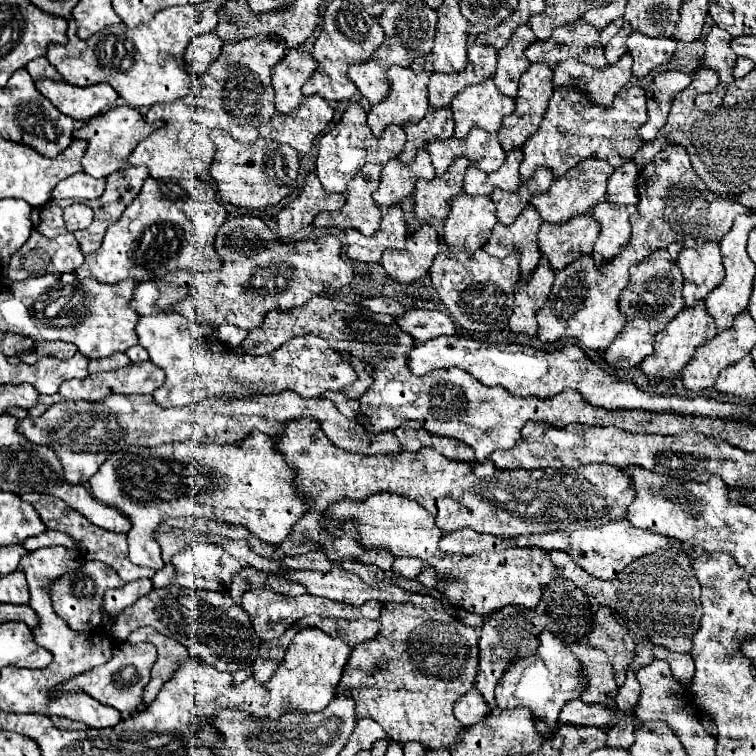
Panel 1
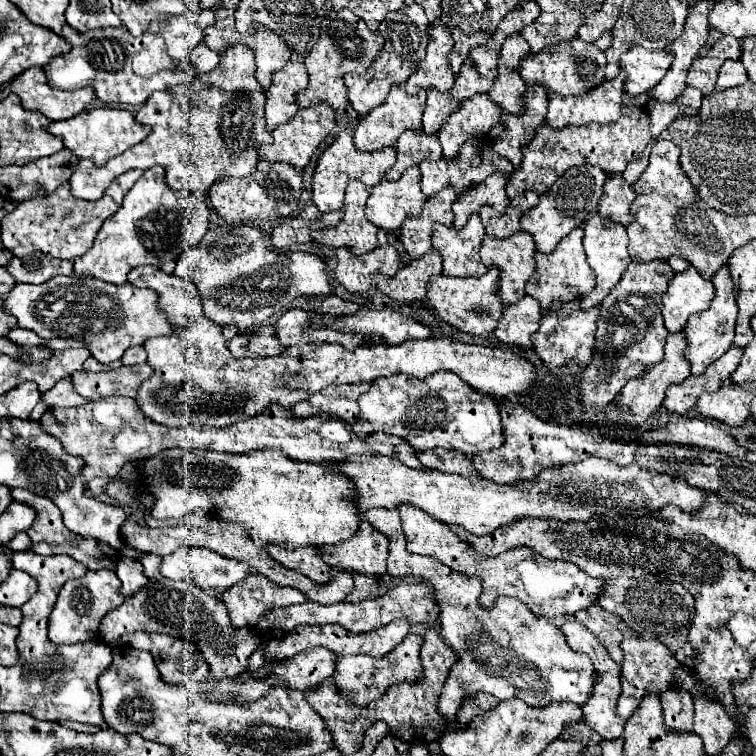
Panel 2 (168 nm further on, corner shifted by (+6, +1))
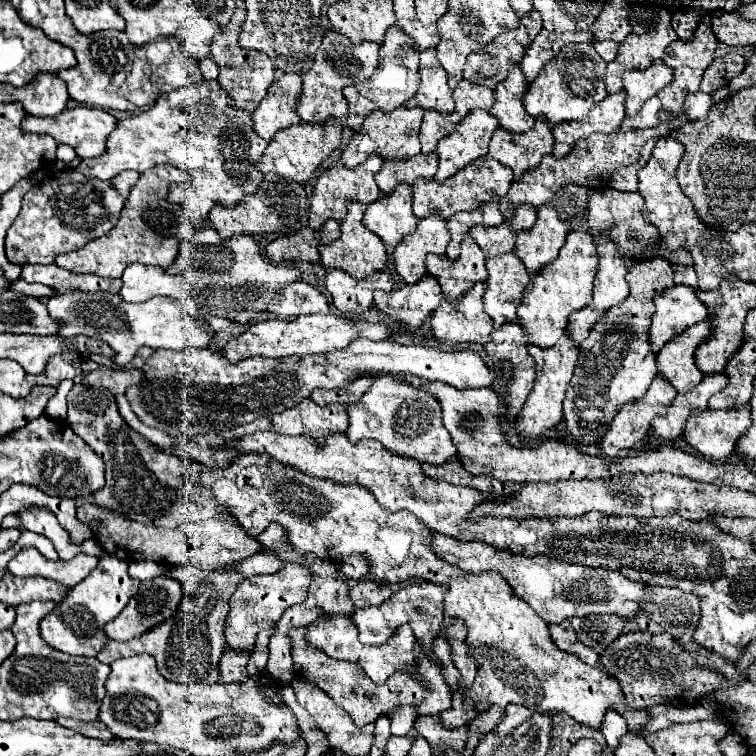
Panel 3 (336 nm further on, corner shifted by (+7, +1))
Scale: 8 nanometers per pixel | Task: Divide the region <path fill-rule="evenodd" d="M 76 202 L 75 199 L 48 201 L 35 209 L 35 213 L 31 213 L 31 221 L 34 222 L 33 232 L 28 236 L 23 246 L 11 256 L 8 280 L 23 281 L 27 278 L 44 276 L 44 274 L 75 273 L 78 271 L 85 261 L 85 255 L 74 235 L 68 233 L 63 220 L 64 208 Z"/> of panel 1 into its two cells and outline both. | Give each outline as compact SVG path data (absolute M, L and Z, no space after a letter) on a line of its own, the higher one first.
M62 199L48 201L43 206L31 213L31 221L34 222L34 229L43 233L47 238L55 238L59 235L68 234L63 220L63 211L66 206L76 203L75 199Z
M33 229L27 241L10 259L8 280L23 281L27 278L44 276L44 274L75 273L83 265L85 255L72 233L47 238L43 233Z

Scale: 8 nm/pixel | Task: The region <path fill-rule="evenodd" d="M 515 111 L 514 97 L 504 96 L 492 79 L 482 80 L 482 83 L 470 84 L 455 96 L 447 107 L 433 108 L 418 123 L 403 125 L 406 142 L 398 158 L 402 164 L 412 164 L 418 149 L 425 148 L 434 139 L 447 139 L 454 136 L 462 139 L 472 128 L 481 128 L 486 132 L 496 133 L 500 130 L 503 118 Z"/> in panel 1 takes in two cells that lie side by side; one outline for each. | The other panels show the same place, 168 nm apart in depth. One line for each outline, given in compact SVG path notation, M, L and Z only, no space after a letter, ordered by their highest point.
M492 79L470 84L450 103L454 119L454 135L462 139L472 128L486 132L500 130L503 118L515 111L514 97L504 96Z
M450 105L433 108L418 123L403 125L406 142L398 158L402 164L412 164L418 149L425 148L434 139L447 139L454 136L454 119Z

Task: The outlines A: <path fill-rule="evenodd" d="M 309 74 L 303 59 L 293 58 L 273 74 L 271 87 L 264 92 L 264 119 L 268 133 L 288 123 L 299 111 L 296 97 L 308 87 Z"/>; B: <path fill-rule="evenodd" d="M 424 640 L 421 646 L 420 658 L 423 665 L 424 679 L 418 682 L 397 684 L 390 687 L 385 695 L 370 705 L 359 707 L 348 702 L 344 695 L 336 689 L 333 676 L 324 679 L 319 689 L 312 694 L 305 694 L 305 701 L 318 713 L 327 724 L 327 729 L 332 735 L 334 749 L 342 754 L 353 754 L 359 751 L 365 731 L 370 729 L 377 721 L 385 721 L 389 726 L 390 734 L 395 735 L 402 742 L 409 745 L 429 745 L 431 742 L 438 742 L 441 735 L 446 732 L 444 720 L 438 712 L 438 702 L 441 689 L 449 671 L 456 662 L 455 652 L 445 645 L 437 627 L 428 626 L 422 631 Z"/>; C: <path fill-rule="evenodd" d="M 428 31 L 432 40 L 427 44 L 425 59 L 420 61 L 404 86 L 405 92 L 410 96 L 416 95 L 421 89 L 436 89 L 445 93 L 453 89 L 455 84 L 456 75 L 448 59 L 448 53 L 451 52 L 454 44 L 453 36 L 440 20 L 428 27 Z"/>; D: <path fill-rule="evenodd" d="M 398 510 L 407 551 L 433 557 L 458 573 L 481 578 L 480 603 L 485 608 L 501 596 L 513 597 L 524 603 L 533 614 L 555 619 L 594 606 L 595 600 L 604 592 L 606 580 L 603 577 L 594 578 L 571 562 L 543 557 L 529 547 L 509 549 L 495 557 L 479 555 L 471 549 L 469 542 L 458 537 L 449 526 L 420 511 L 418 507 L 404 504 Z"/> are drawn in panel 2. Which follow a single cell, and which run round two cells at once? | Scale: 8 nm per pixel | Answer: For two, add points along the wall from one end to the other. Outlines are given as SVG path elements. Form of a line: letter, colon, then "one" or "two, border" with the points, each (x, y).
A: one
B: one
C: one
D: one

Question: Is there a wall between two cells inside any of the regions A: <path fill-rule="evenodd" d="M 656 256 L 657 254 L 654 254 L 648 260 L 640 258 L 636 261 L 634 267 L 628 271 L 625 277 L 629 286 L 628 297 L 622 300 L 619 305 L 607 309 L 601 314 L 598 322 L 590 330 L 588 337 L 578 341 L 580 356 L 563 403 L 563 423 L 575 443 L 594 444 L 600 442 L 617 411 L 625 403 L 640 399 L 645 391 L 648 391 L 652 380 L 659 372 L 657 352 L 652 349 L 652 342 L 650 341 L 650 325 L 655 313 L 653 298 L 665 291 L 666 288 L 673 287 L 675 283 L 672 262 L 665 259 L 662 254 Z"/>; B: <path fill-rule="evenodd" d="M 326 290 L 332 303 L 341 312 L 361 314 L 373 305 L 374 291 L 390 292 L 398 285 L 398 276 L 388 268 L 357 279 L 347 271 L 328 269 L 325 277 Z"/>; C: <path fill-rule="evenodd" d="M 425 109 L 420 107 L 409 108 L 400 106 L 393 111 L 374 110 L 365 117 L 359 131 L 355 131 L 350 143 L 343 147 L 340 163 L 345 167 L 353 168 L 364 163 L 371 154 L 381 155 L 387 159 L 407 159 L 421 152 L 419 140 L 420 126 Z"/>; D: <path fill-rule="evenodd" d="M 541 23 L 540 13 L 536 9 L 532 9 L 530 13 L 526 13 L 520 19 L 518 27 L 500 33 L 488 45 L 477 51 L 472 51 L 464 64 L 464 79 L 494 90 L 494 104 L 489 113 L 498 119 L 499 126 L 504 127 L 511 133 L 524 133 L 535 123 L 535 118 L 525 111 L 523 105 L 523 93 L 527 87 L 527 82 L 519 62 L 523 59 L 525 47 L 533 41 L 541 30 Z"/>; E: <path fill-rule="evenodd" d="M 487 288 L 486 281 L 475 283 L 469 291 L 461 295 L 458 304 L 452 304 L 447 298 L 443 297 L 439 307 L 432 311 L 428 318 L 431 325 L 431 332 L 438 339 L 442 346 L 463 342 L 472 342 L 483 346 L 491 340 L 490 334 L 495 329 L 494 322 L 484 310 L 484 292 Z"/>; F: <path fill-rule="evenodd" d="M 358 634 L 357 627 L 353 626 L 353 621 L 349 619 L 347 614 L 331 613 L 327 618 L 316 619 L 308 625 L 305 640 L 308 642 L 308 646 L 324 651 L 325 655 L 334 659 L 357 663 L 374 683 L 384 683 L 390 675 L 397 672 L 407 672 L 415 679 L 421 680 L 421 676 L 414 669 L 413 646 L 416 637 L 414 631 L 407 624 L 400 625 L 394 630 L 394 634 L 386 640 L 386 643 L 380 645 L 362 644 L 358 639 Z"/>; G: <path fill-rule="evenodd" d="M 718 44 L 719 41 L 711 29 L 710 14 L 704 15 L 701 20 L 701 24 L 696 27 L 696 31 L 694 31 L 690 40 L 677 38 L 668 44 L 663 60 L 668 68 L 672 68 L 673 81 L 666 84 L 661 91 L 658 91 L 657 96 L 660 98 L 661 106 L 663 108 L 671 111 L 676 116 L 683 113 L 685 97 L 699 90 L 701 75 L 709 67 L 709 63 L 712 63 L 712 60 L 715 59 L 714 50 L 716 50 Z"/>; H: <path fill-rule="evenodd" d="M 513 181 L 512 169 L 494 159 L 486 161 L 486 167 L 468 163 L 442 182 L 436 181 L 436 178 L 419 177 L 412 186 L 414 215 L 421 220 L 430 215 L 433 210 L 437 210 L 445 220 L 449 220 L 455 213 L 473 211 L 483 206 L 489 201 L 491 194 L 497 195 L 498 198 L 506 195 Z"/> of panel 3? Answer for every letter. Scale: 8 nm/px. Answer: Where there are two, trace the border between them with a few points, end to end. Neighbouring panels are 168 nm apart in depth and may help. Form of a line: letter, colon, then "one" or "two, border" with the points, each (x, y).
A: one
B: one
C: one
D: two, border (518, 62), (514, 61), (508, 67), (506, 76), (493, 89)
E: one
F: one
G: one
H: one

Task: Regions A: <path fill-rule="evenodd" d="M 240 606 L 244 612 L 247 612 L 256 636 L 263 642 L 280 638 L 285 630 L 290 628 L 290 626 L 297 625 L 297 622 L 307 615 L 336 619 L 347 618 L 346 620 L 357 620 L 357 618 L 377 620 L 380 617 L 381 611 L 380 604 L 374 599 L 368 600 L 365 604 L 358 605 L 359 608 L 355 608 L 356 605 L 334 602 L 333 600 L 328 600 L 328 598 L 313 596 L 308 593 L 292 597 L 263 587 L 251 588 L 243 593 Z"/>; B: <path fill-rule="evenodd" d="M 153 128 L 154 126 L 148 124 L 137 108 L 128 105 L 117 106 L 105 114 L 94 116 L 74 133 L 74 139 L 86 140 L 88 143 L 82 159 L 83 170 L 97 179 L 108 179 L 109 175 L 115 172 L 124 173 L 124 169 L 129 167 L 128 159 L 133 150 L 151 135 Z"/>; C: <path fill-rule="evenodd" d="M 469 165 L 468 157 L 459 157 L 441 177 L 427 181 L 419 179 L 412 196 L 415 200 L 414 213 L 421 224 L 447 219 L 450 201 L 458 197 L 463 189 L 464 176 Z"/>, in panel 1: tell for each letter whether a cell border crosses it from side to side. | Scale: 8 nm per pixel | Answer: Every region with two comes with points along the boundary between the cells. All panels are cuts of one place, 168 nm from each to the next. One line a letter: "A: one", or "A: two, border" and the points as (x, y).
A: one
B: one
C: one

